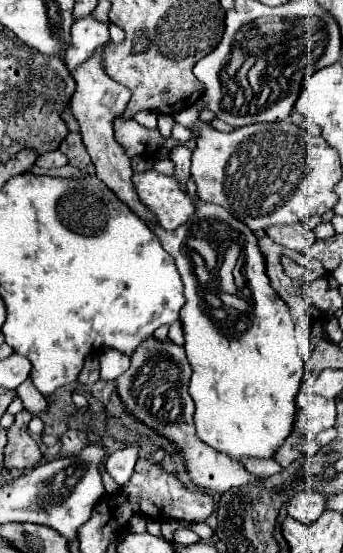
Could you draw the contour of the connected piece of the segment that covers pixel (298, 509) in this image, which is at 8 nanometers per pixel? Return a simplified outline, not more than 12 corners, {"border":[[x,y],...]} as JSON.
{"border":[[314,491],[296,493],[288,515],[312,523],[326,509],[326,497]]}

